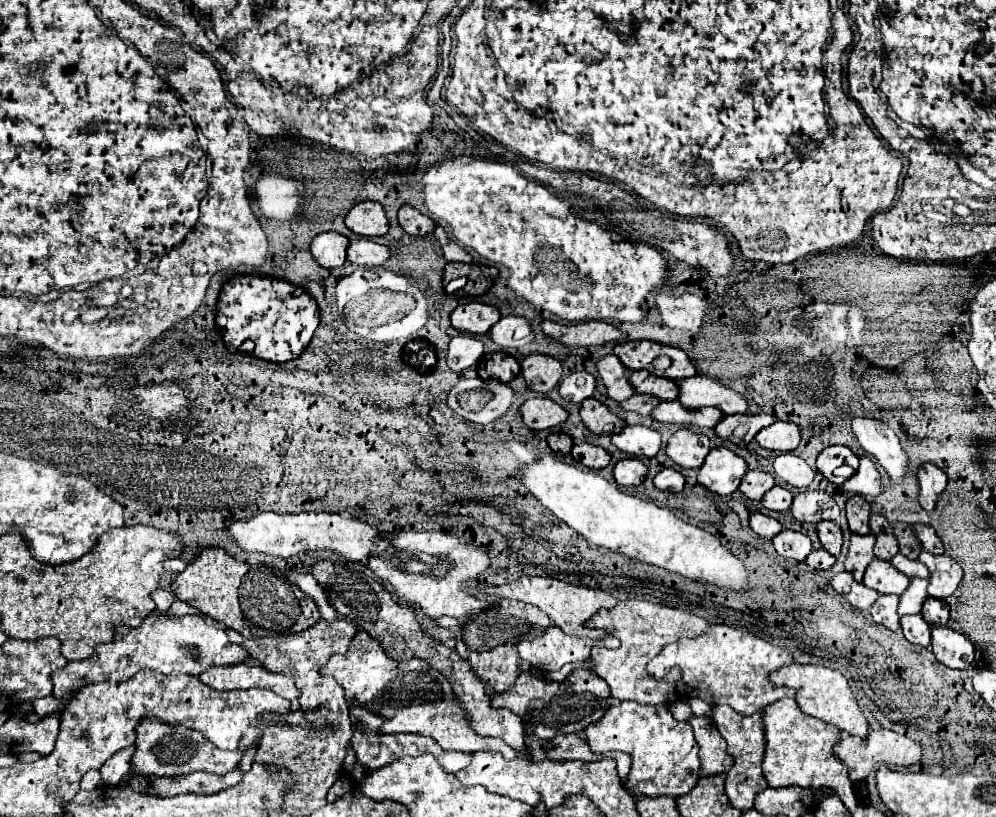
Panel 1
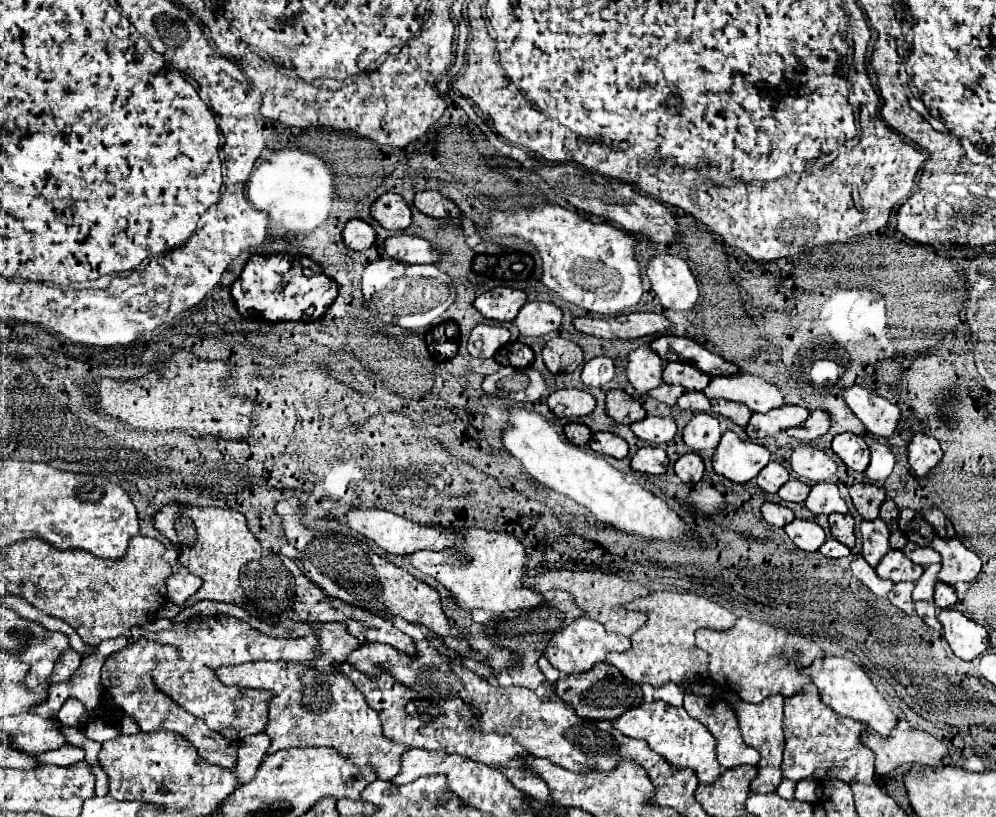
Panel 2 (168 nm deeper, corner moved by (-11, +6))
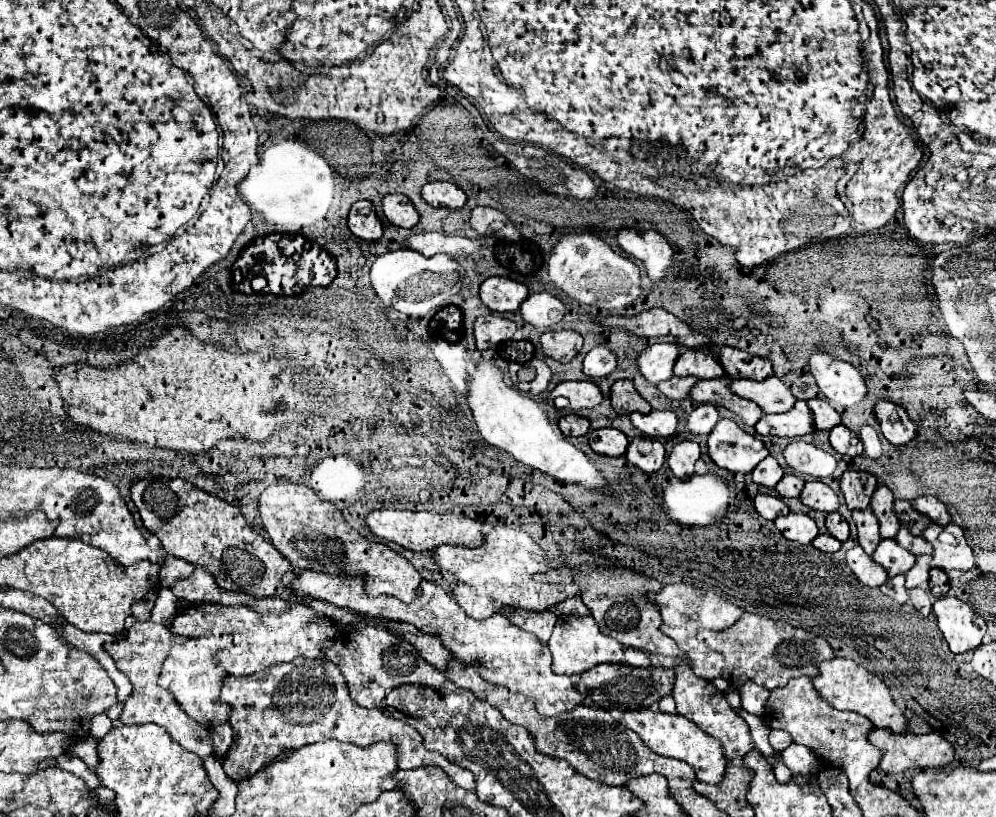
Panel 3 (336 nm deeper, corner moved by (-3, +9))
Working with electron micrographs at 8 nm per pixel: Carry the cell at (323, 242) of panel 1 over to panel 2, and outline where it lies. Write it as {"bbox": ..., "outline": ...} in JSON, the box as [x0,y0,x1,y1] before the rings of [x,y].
{"bbox":[343,219,375,251],"outline":[[[359,219],[347,221],[347,225],[343,229],[345,247],[349,247],[353,251],[363,251],[363,249],[369,249],[373,245],[373,241],[375,241],[373,227],[369,227],[365,221],[359,221]]]}

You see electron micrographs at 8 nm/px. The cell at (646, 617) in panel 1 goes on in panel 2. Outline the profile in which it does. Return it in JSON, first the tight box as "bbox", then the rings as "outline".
{"bbox":[607,593,737,687],"outline":[[[649,593],[647,597],[635,599],[625,605],[631,611],[645,611],[647,623],[631,635],[633,647],[623,653],[609,655],[607,663],[617,667],[625,679],[639,685],[663,687],[665,683],[701,683],[701,669],[703,681],[707,679],[707,653],[695,647],[695,631],[701,627],[709,629],[729,629],[737,617],[723,609],[721,605],[695,595],[695,593]]]}

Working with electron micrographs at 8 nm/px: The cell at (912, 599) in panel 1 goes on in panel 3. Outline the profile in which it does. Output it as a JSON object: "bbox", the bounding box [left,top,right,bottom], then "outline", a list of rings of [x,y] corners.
{"bbox":[905,556,931,590],"outline":[[[917,556],[917,562],[915,562],[915,566],[905,574],[905,578],[907,578],[907,584],[905,584],[905,588],[907,590],[911,590],[911,588],[929,588],[927,584],[929,584],[929,562],[931,562],[931,556]]]}

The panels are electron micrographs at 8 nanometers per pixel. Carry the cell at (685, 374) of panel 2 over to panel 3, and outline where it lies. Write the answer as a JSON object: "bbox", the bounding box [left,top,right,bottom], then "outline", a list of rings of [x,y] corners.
{"bbox":[675,350,723,378],"outline":[[[685,350],[677,364],[675,364],[675,376],[695,376],[695,378],[721,378],[723,368],[717,356],[713,352],[705,350]]]}

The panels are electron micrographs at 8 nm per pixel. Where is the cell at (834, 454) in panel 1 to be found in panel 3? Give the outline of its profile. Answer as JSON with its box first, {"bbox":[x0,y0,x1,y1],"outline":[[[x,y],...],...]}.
{"bbox":[831,424,863,456],"outline":[[[839,424],[831,430],[831,446],[839,452],[839,454],[847,454],[847,456],[859,456],[863,454],[863,444],[861,444],[861,438],[857,432],[849,430],[847,426]]]}

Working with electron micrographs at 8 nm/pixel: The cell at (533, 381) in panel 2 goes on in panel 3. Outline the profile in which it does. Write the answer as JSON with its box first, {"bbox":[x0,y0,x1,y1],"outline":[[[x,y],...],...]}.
{"bbox":[527,358,553,394],"outline":[[[533,358],[531,364],[533,364],[533,368],[537,370],[537,376],[535,376],[533,382],[527,384],[527,388],[529,388],[529,394],[541,394],[541,392],[547,390],[549,382],[551,382],[551,378],[553,378],[553,372],[551,372],[551,368],[549,368],[543,360]]]}

